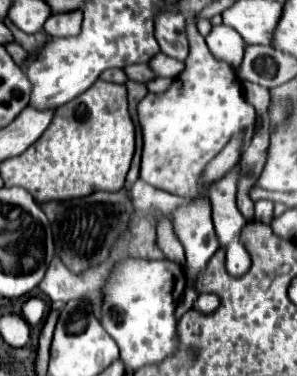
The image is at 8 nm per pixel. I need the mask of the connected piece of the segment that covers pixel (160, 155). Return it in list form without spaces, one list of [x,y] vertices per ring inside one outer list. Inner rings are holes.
[[[196,17],[186,19],[186,37],[188,37],[190,53],[184,61],[182,73],[172,79],[170,87],[164,93],[146,93],[146,97],[138,103],[138,121],[142,127],[142,139],[144,139],[140,179],[158,189],[164,189],[168,193],[194,199],[200,195],[200,175],[202,175],[202,169],[206,167],[206,163],[214,155],[218,155],[218,151],[222,151],[226,141],[230,141],[230,137],[236,131],[254,123],[256,111],[246,101],[244,91],[240,87],[242,83],[238,81],[238,77],[234,75],[230,65],[224,61],[218,61],[208,51],[204,37],[198,33]]]

